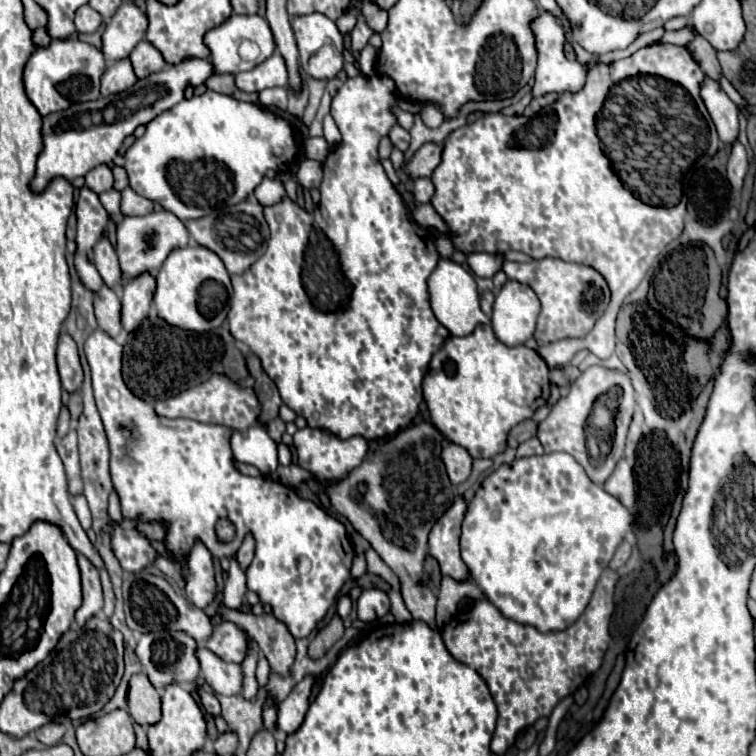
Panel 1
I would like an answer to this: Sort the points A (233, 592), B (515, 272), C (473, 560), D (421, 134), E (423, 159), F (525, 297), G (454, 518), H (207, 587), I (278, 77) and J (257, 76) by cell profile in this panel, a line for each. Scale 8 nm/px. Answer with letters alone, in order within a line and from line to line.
A
B
C
D
E
F
G
H
I J

